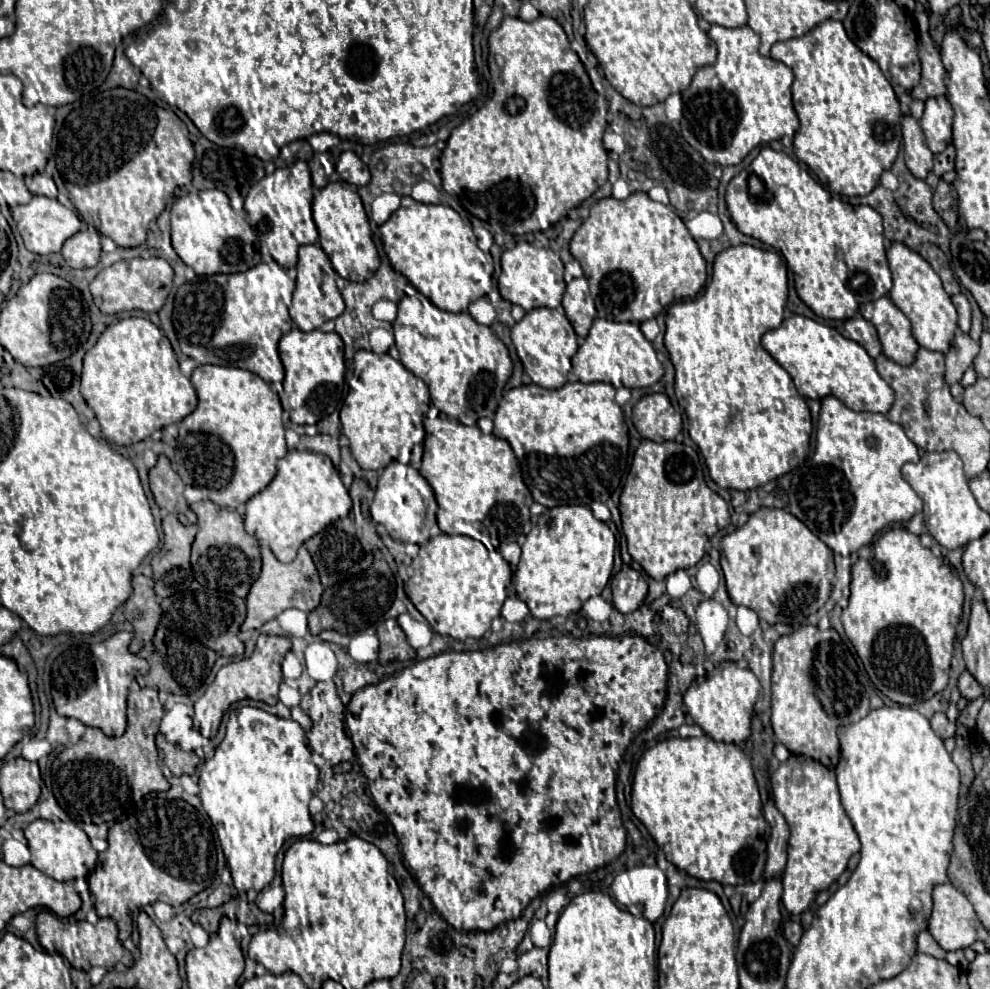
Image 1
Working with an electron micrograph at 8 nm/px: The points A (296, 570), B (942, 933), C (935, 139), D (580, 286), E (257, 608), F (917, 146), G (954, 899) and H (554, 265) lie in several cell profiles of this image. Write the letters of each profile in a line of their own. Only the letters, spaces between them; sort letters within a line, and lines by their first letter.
A E
B G
C
D
F
H

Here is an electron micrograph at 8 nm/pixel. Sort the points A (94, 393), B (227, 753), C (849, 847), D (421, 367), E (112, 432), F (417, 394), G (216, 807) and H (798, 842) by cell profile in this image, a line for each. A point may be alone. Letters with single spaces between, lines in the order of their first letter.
A E
B G
C H
D
F

